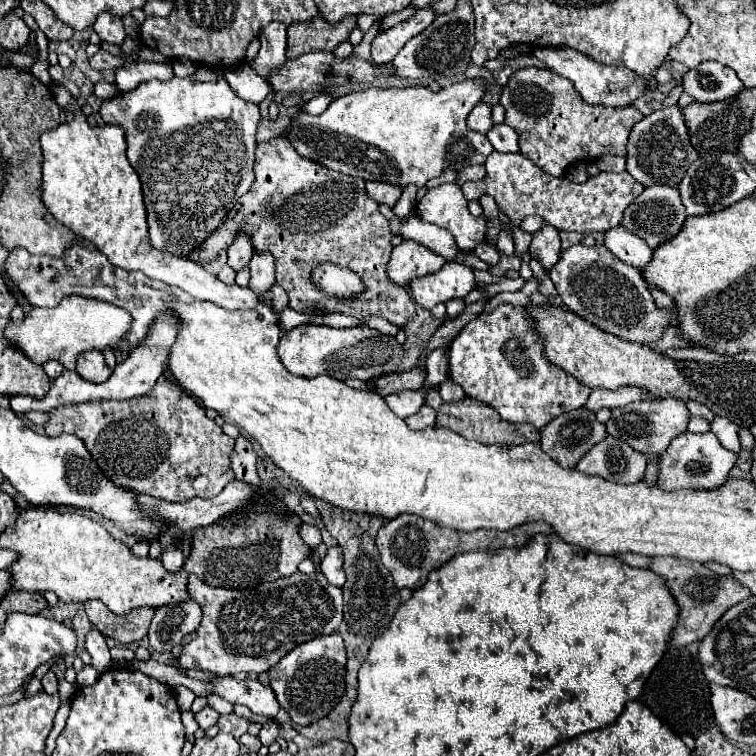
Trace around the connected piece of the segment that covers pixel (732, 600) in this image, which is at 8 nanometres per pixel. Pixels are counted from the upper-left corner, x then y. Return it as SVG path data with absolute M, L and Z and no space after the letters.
M650 557L648 569L666 579L668 589L680 607L678 623L676 623L672 639L670 639L672 647L684 647L694 641L702 641L712 631L714 623L724 615L726 609L730 609L732 605L736 605L752 595L750 589L746 589L742 583L738 583L732 575L726 575L726 577L716 575L710 569L706 569L704 565L698 565L698 563L692 563L686 559Z

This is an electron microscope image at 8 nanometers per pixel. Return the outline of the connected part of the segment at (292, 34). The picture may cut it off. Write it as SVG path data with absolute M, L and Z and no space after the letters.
M320 15L288 27L288 49L286 57L294 59L310 51L332 51L338 43L346 41L356 27L356 17L348 15L338 23L326 23Z

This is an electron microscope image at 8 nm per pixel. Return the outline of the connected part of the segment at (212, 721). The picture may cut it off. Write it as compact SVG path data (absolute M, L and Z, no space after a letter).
M206 705L202 711L198 711L198 713L194 713L194 719L196 719L196 723L198 723L198 727L200 729L208 729L208 727L212 727L212 725L216 725L216 719L218 719L218 711L216 709L212 709L210 705Z

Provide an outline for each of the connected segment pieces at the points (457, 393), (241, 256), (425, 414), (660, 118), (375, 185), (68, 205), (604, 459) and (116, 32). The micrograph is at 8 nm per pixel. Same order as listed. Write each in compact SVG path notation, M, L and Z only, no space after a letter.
M450 378L442 382L438 387L443 402L454 402L465 398L463 389Z
M240 231L238 237L234 239L234 243L228 247L228 265L234 271L240 271L240 269L244 269L250 263L252 255L254 255L254 249L252 249L250 235Z
M424 405L418 413L414 413L412 417L408 417L408 419L406 419L408 427L410 427L410 429L414 429L414 431L420 431L420 429L432 427L432 425L434 425L434 421L436 421L436 413L434 413L434 409L432 409L432 407L428 407L428 405Z
M678 105L658 109L638 121L628 137L628 153L626 153L626 171L642 185L668 185L676 187L686 169L698 159L698 153L690 145L690 137L682 119L682 111Z
M368 181L366 183L366 193L378 201L378 203L384 203L388 207L394 207L396 201L400 199L402 195L402 187L394 187L394 185L386 185L386 183L378 183L378 181Z
M72 97L74 121L62 123L40 137L42 147L42 203L72 233L94 243L112 265L126 271L142 271L146 277L184 289L196 299L212 301L228 311L254 309L260 299L248 287L224 285L202 265L154 249L148 237L146 207L140 179L126 157L126 139L120 127L88 127L81 107Z
M614 437L602 439L576 465L580 473L598 475L612 483L638 483L646 469L646 455L630 449L630 445Z
M102 13L96 19L94 31L100 35L102 41L108 41L108 43L114 43L114 45L122 45L124 37L126 37L124 27L122 27L122 19L114 17L110 13Z

